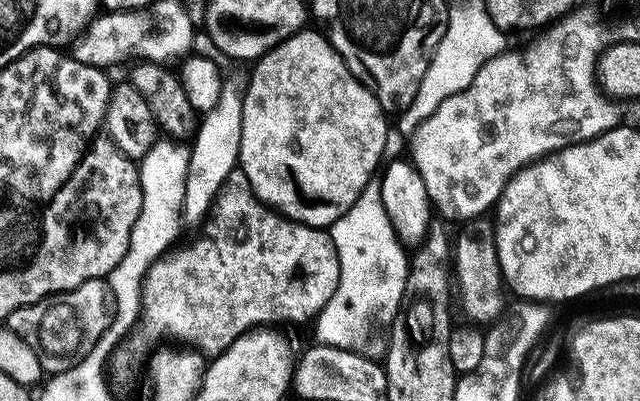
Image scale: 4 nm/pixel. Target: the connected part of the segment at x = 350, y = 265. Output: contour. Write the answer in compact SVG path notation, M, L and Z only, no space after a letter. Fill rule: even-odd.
M373 179L366 183L365 189L359 194L358 200L329 228L329 235L339 261L339 283L330 299L317 315L315 339L321 346L346 349L347 351L363 352L376 325L384 326L392 322L400 309L401 299L405 293L406 277L408 276L408 253L405 246L394 233L389 218L386 217L385 206L381 203L381 183Z

